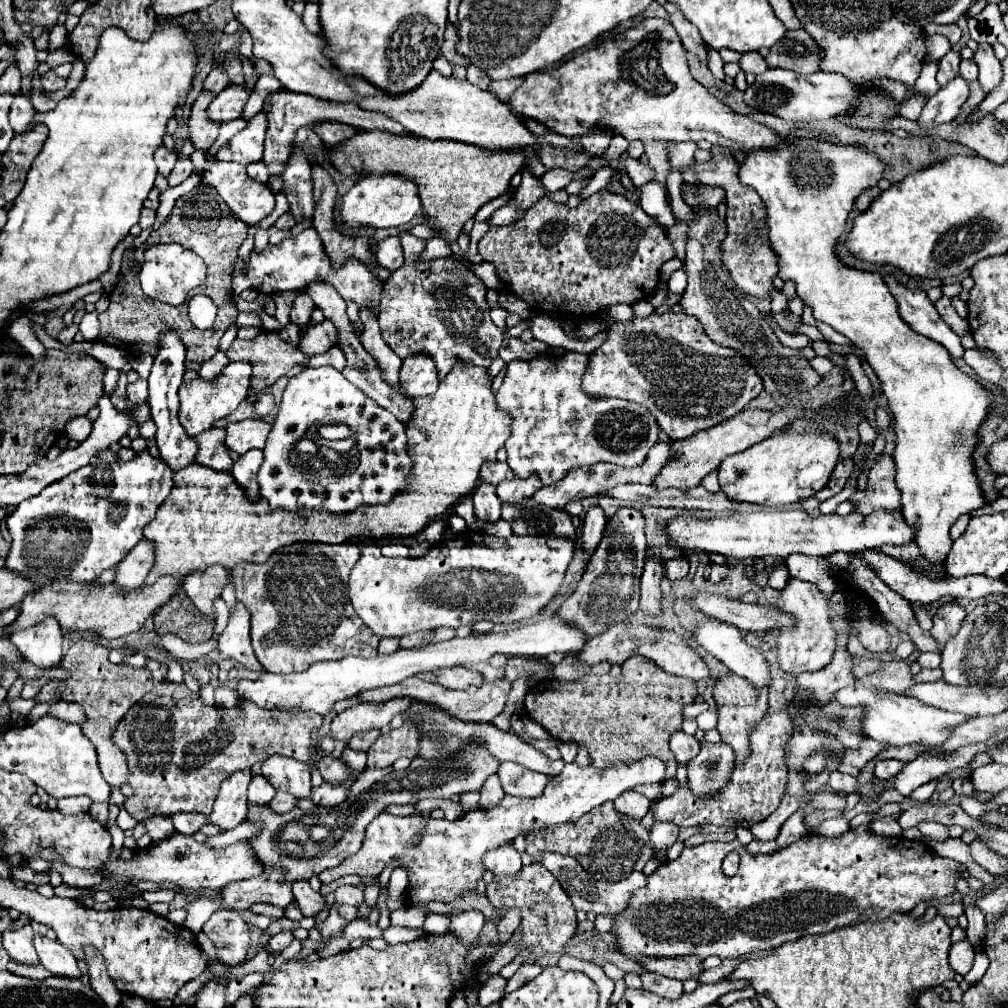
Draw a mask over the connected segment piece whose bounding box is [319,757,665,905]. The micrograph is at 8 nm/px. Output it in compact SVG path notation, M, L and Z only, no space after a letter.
M643 757L641 761L635 761L631 765L615 765L615 767L607 767L603 769L595 769L593 765L581 769L573 763L563 767L563 773L555 777L555 781L559 783L557 787L547 785L545 793L541 797L535 799L519 799L519 797L511 797L505 795L501 799L501 803L493 809L477 809L477 811L469 811L463 817L449 821L449 819L431 819L431 817L419 817L419 815L411 815L411 817L395 817L389 813L381 813L377 815L365 831L365 839L363 839L363 847L357 851L357 855L347 857L339 867L335 869L327 869L319 873L319 881L323 885L329 885L333 881L337 881L343 875L359 875L359 877L379 877L381 871L395 863L397 867L403 867L409 873L409 889L407 895L413 901L423 901L423 905L431 903L431 901L439 901L445 905L453 905L459 897L467 895L467 893L477 893L477 883L481 881L483 873L485 873L485 865L483 865L483 855L491 849L497 849L505 843L513 843L515 837L519 835L527 835L531 831L543 831L561 823L573 823L577 821L581 815L585 815L587 811L591 811L593 807L603 805L605 801L615 801L623 791L641 785L641 783L661 783L663 781L663 771L665 765L655 759L655 757Z

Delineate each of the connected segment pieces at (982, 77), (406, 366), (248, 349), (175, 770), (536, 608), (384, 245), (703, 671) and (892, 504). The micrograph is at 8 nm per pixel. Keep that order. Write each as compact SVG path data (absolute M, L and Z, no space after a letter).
M979 43L979 49L975 51L973 59L979 67L979 83L983 85L985 93L989 93L1001 83L1001 63L989 43Z
M431 357L403 359L399 383L407 397L421 397L435 393L439 379L435 377L435 363L431 363Z
M263 331L259 333L255 339L251 341L243 341L243 339L235 339L231 343L231 347L227 349L227 357L229 361L247 361L253 365L253 375L251 375L251 387L247 393L247 401L255 403L257 395L271 383L275 383L281 375L285 375L287 371L291 371L297 365L303 365L305 355L299 349L293 349L291 345L287 345L285 341L281 341L281 337L273 331Z
M147 659L145 667L153 675L153 689L125 713L111 735L113 743L127 757L129 785L135 789L135 795L125 801L125 809L137 821L181 811L209 815L225 777L247 771L271 755L315 763L323 781L331 785L351 779L341 759L311 751L311 735L323 721L317 713L259 709L253 701L245 699L231 709L209 707L203 705L185 683L167 681L165 663Z
M469 531L469 541L463 539L465 535L457 537L461 539L441 541L419 559L387 559L375 545L365 545L361 549L361 559L351 571L349 597L357 615L373 633L379 637L403 637L413 631L433 631L437 627L457 629L477 621L509 625L535 617L559 593L563 575L575 551L575 543L563 537L553 539L511 535L509 539L503 539L479 531Z
M387 237L387 239L379 241L375 257L381 267L385 267L389 271L397 271L403 265L403 249L401 249L399 237Z
M627 623L613 625L613 627L609 627L609 631L589 639L585 649L579 651L575 657L579 663L585 663L585 665L597 665L601 661L609 661L613 665L619 665L619 663L627 661L631 655L643 655L643 657L655 661L663 671L667 671L671 675L681 675L681 677L693 679L697 683L711 681L711 673L709 673L709 667L705 665L703 657L691 645L687 645L687 641L683 637L675 635L673 631L659 629L659 627L627 625Z
M877 457L871 473L869 485L863 491L863 499L857 501L857 513L869 515L873 511L899 511L901 509L901 493L895 485L895 463L891 457Z

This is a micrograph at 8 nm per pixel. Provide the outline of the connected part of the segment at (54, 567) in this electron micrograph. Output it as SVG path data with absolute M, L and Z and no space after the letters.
M147 449L139 451L131 461L85 465L43 489L43 493L19 503L7 517L11 533L11 551L7 555L7 569L29 579L37 587L51 585L53 581L69 579L77 583L91 583L109 567L115 567L143 537L143 527L155 519L159 505L173 489L173 473L161 473L161 459L153 457Z

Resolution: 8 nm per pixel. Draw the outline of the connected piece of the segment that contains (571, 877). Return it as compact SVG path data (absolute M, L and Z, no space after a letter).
M545 853L543 861L541 861L561 883L561 887L565 889L565 893L571 897L575 909L583 909L583 911L593 911L595 915L609 915L609 917L617 917L619 913L623 913L623 909L629 905L629 899L633 897L635 889L641 889L647 885L645 873L635 871L631 877L621 879L621 881L597 881L593 879L589 873L583 871L583 867L573 859L573 857L563 857L561 853Z

